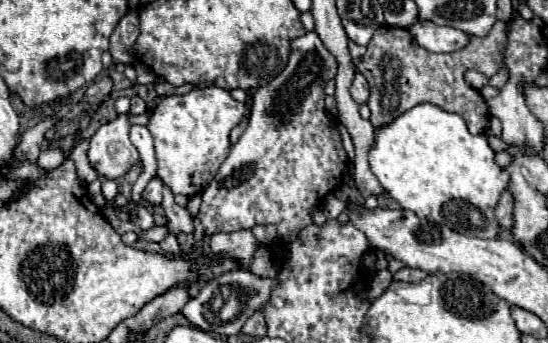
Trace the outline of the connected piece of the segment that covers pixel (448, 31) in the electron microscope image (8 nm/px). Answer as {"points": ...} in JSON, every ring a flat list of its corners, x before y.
{"points":[[413,22,413,26,407,26,409,34,413,34,413,40,431,50,431,52,455,52,463,48,469,40,469,36,457,28,451,26,437,26,435,22]]}

